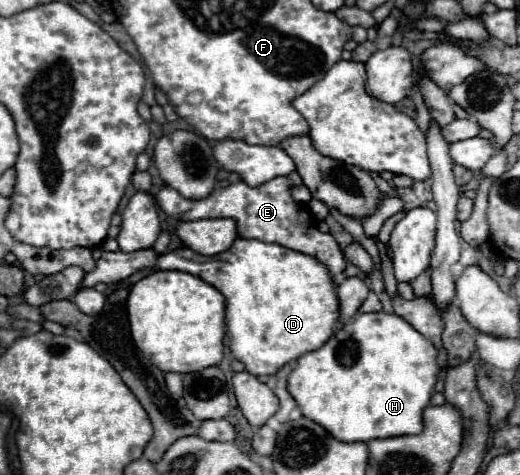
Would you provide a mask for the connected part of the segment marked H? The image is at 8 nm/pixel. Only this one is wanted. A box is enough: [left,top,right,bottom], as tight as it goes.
[288,310,438,442]

